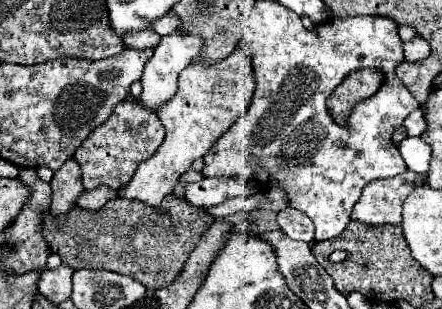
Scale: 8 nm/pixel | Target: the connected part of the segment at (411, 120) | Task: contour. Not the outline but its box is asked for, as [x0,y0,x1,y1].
[405,110,425,136]

